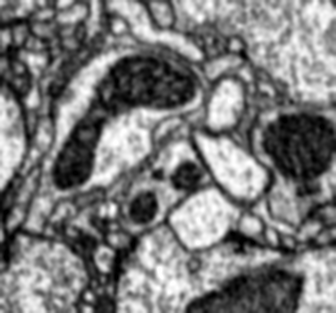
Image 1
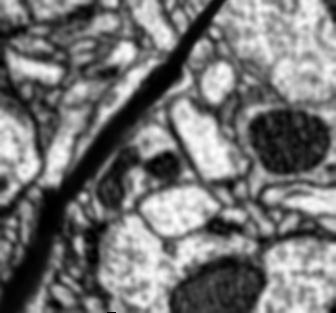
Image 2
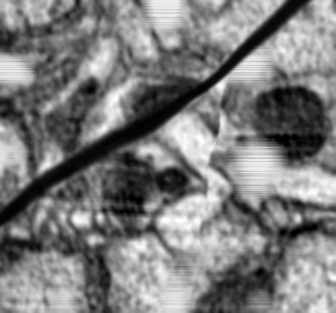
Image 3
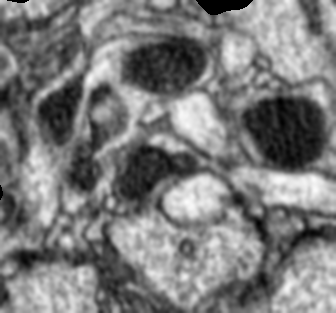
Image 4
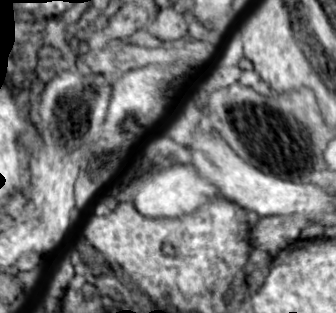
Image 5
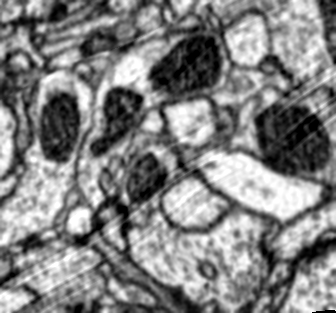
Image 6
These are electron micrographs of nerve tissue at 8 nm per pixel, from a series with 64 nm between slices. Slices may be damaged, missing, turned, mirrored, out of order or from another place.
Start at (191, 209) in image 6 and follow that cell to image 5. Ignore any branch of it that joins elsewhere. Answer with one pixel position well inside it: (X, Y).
(173, 192)

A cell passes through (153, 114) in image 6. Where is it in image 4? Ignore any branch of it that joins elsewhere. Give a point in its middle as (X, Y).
(157, 111)

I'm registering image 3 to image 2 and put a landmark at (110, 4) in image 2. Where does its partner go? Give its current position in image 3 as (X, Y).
(87, 10)

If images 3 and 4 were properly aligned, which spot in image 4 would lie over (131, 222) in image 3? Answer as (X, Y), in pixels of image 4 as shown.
(141, 203)

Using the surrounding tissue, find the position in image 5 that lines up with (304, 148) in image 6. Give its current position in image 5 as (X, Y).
(281, 153)

